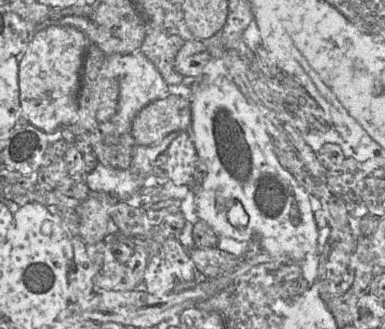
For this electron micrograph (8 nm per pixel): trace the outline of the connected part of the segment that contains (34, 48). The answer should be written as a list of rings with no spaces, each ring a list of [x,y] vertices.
[[[50,25],[37,30],[19,62],[20,109],[29,123],[45,133],[54,133],[78,120],[78,94],[83,59],[89,44],[86,35],[70,26]]]

